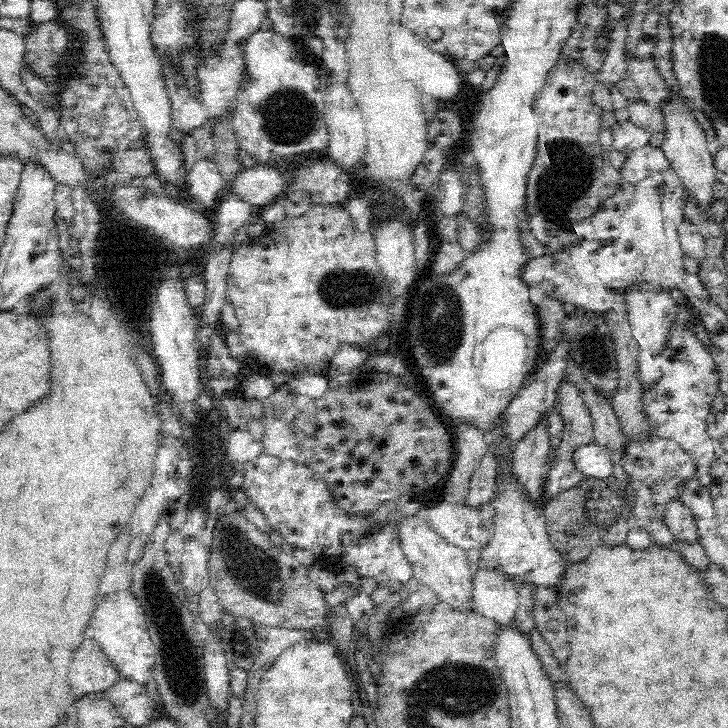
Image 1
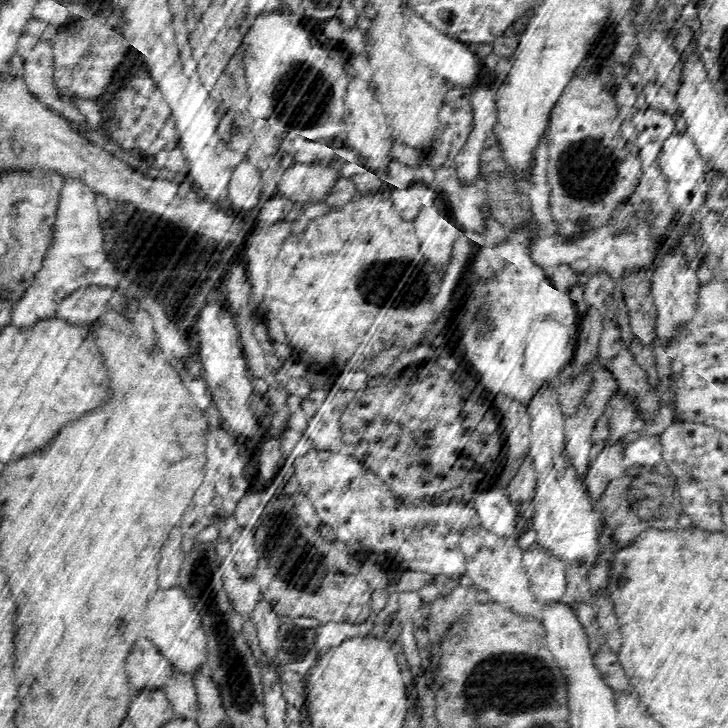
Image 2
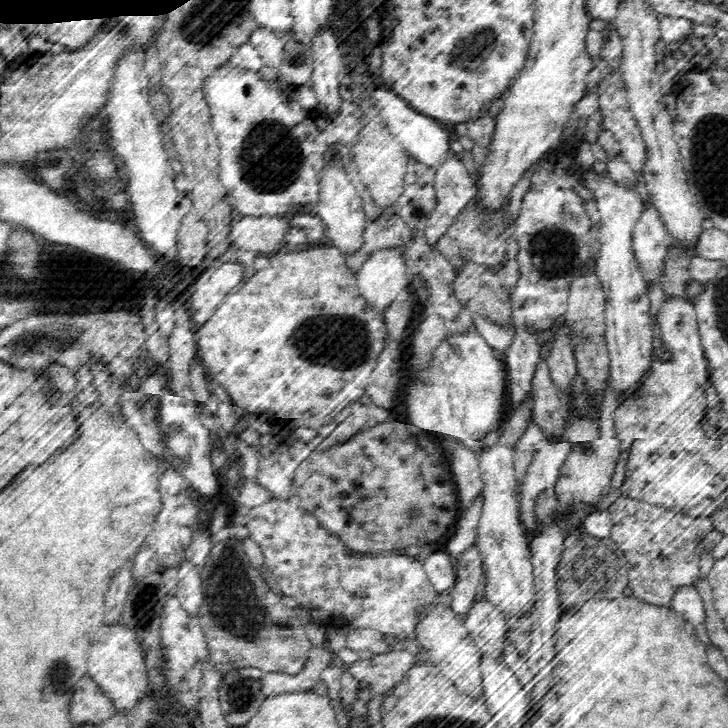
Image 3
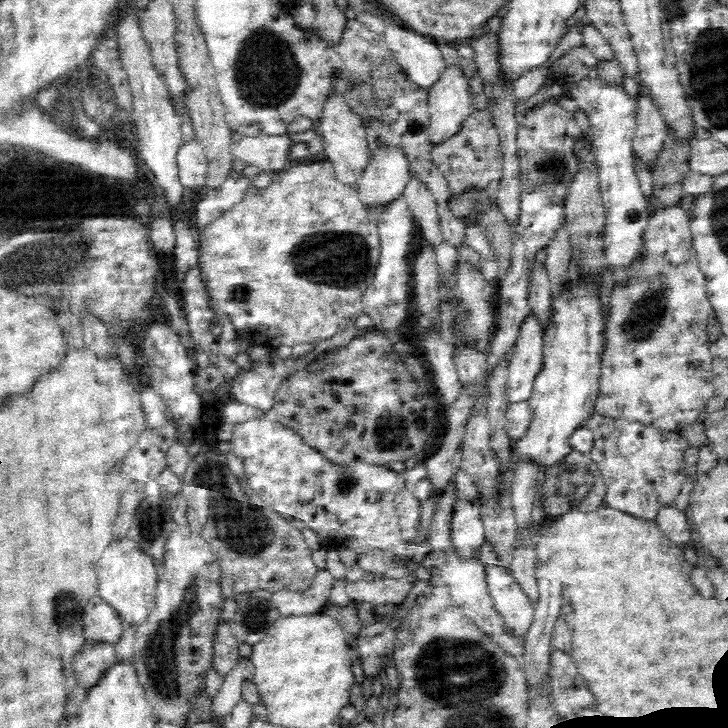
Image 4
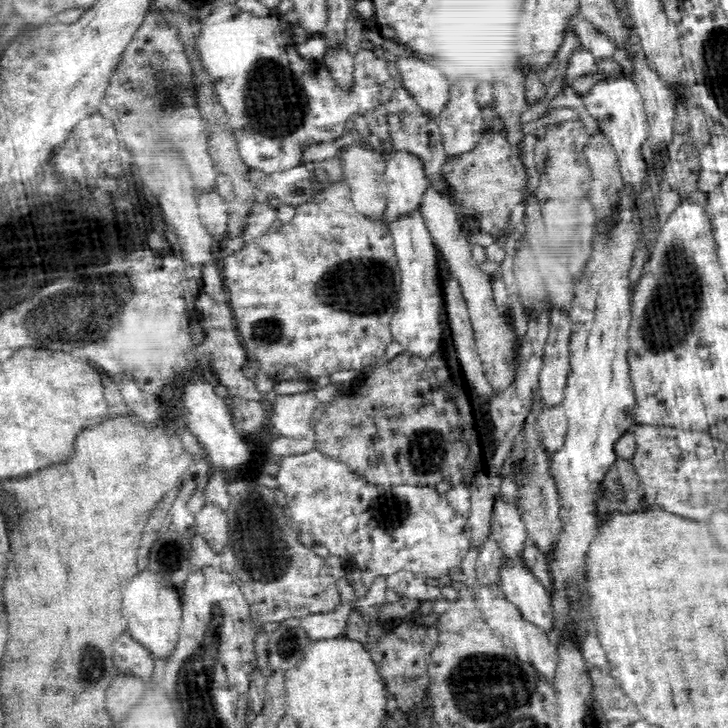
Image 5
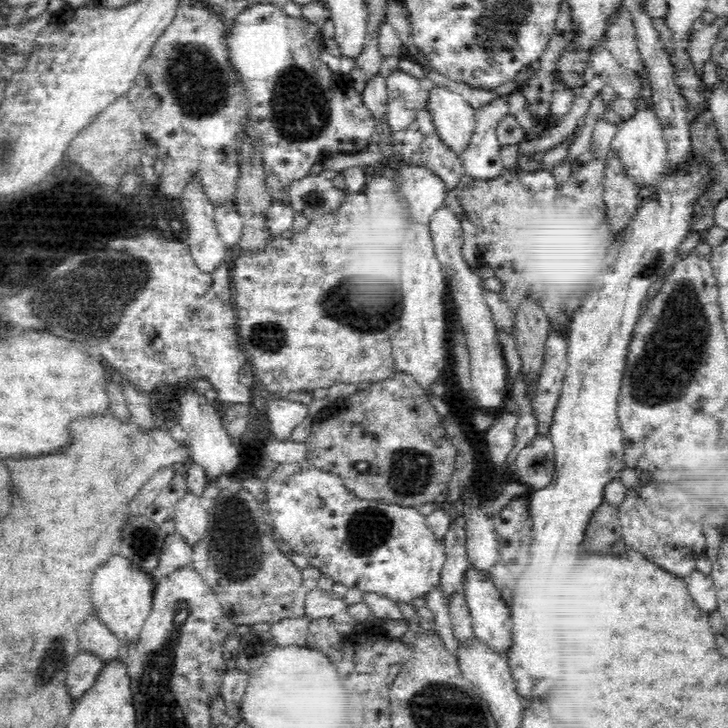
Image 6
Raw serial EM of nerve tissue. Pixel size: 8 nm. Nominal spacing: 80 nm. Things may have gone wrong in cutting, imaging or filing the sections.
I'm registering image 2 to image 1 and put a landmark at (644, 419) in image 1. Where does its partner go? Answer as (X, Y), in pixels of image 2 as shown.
(689, 405)

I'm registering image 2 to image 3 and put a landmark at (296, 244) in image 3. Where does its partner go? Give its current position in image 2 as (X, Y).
(351, 190)

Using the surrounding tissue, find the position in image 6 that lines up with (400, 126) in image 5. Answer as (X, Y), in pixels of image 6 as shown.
(422, 148)

